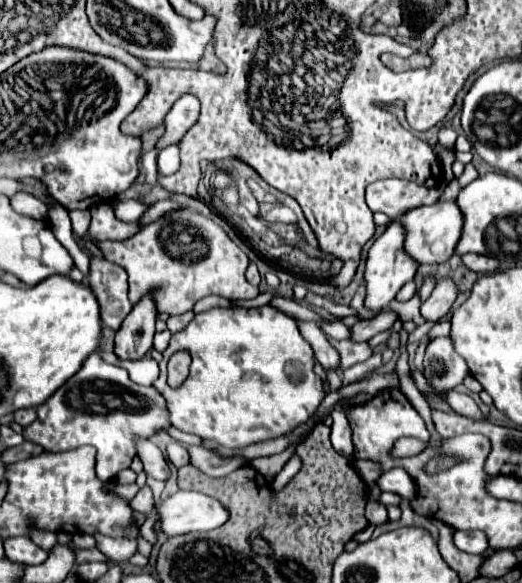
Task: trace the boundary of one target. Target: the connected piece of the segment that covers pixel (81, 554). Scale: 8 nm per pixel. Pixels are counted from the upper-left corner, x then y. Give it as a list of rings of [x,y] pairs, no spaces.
[[[94,548],[94,550],[76,550],[76,562],[78,564],[82,564],[82,562],[108,562],[108,564],[112,564],[112,560],[108,560],[98,548]]]

